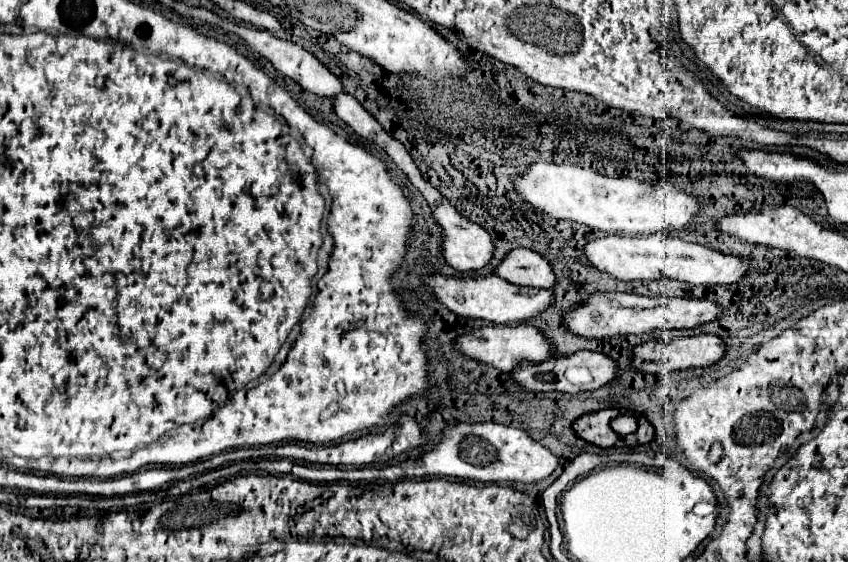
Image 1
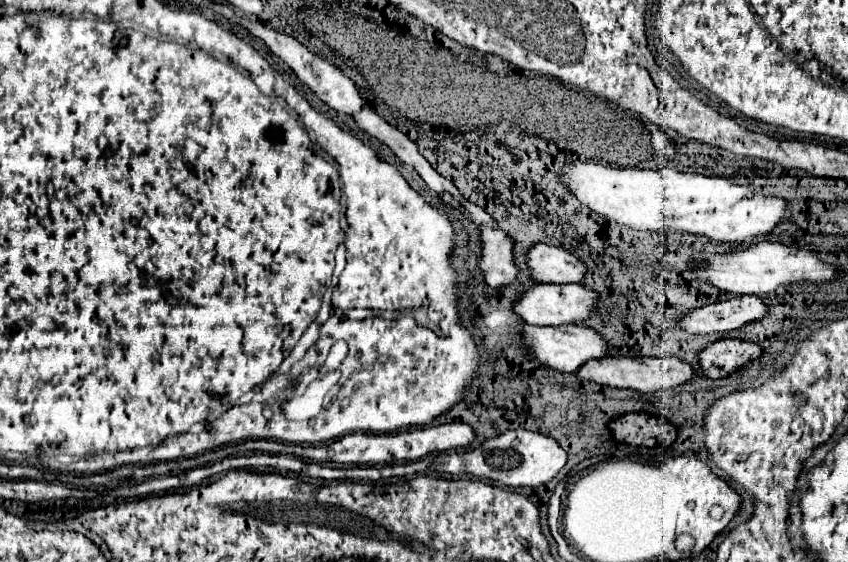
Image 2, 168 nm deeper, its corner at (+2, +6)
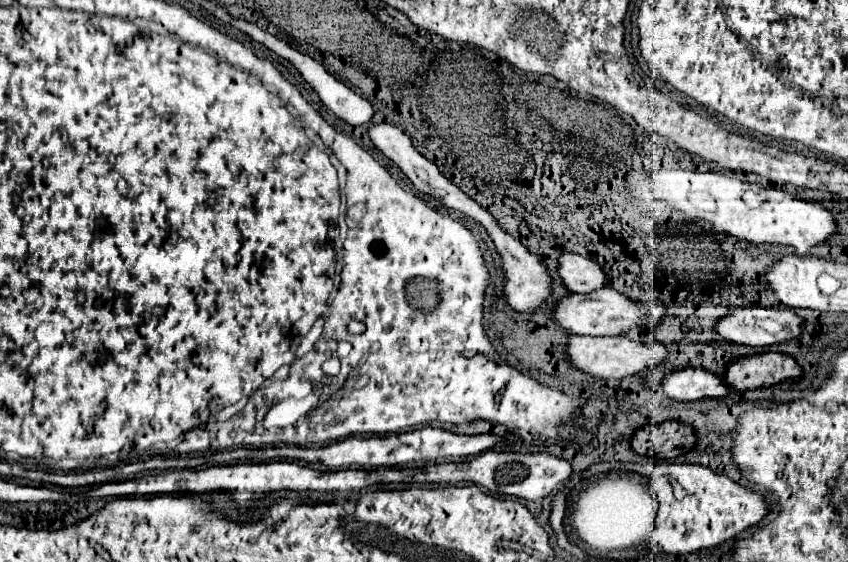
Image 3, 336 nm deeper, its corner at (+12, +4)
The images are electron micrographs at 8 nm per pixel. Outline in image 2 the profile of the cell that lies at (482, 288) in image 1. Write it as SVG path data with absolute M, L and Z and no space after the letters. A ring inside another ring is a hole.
M535 283L527 285L523 293L513 301L513 311L529 325L563 325L583 321L593 315L593 307L597 303L597 293L585 289L583 285L549 285Z

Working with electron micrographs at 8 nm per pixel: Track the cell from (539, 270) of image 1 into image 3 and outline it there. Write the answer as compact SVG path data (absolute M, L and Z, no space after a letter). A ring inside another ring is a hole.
M563 253L559 257L559 275L573 293L591 293L595 289L607 287L609 283L609 277L597 261L577 253Z

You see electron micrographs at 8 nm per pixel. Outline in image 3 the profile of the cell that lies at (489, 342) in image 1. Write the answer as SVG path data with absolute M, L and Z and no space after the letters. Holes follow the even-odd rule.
M571 335L569 345L567 345L567 357L577 369L581 369L593 377L623 379L623 377L639 375L643 371L653 371L655 367L665 363L665 359L669 357L669 351L663 345L653 347L653 345L647 345L641 341L631 341L627 337L579 337L579 335Z

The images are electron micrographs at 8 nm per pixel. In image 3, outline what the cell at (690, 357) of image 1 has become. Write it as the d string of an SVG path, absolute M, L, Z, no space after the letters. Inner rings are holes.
M763 353L729 363L723 381L733 391L749 391L759 387L773 387L783 381L799 381L801 377L803 369L791 355Z

